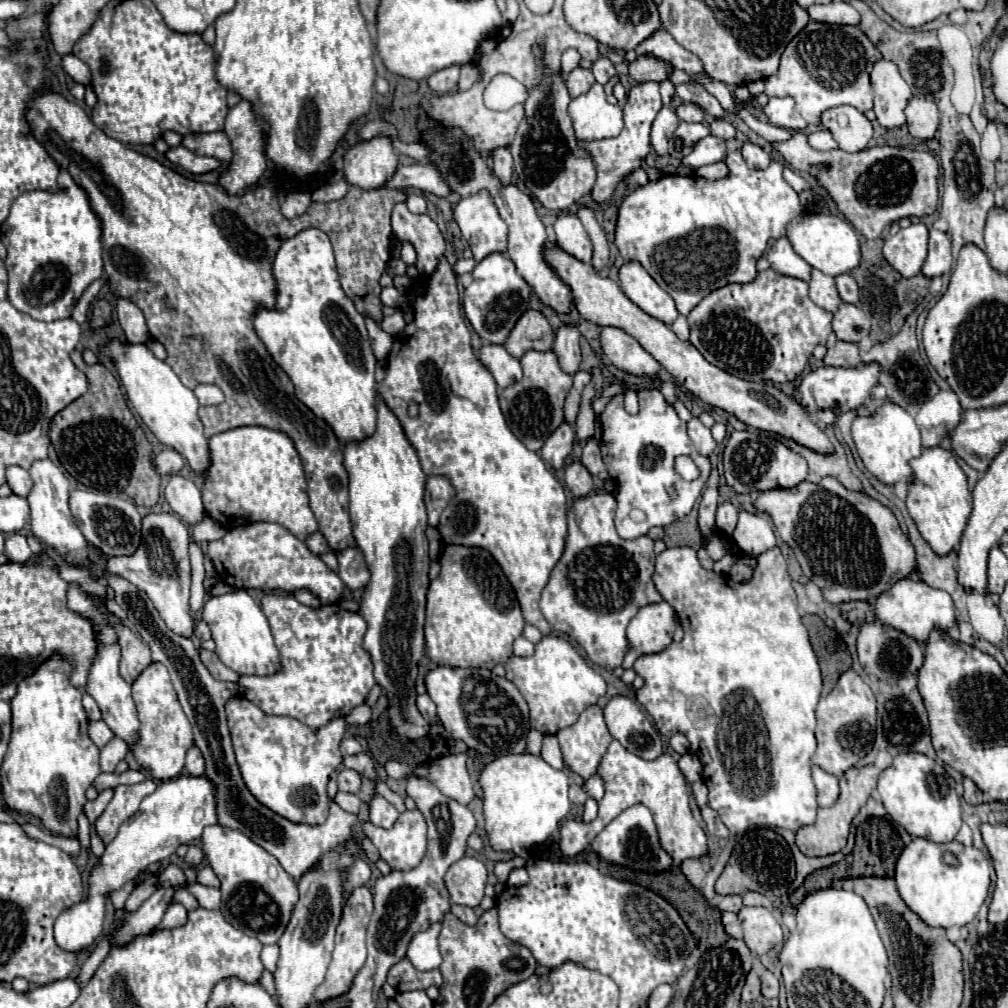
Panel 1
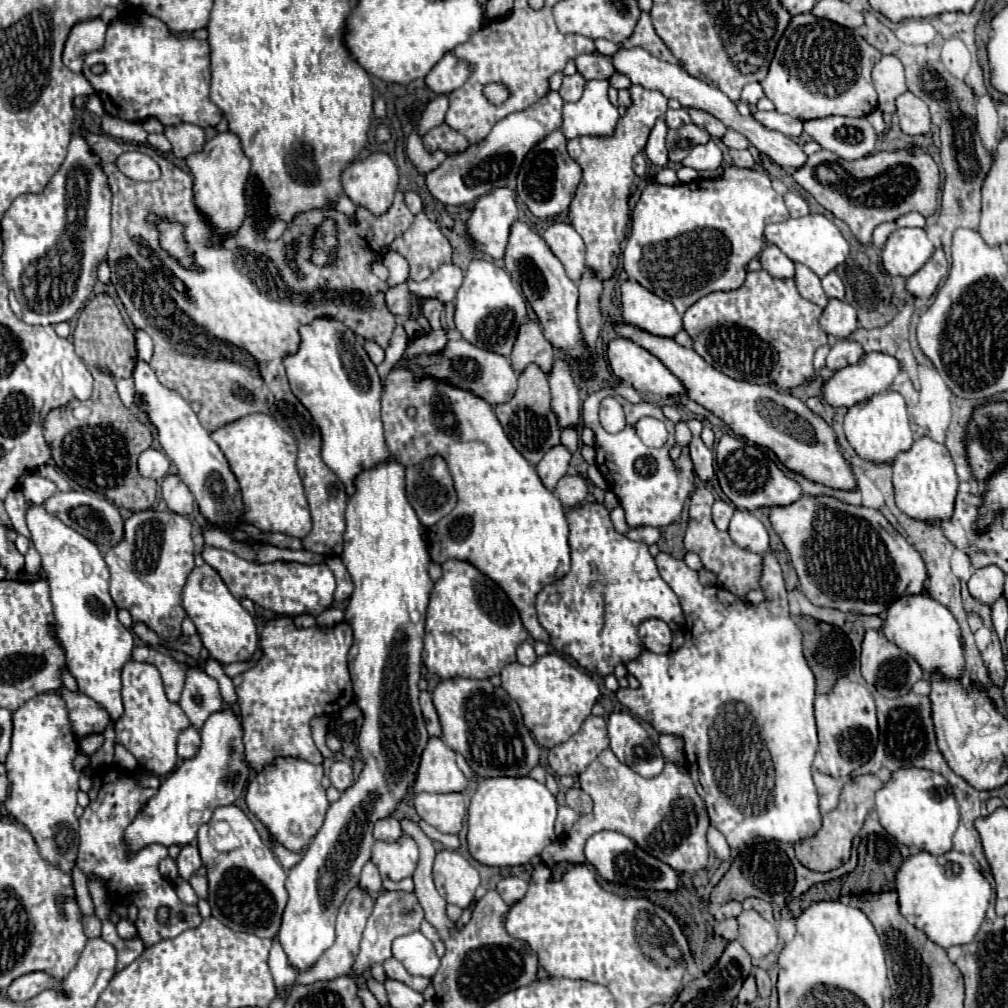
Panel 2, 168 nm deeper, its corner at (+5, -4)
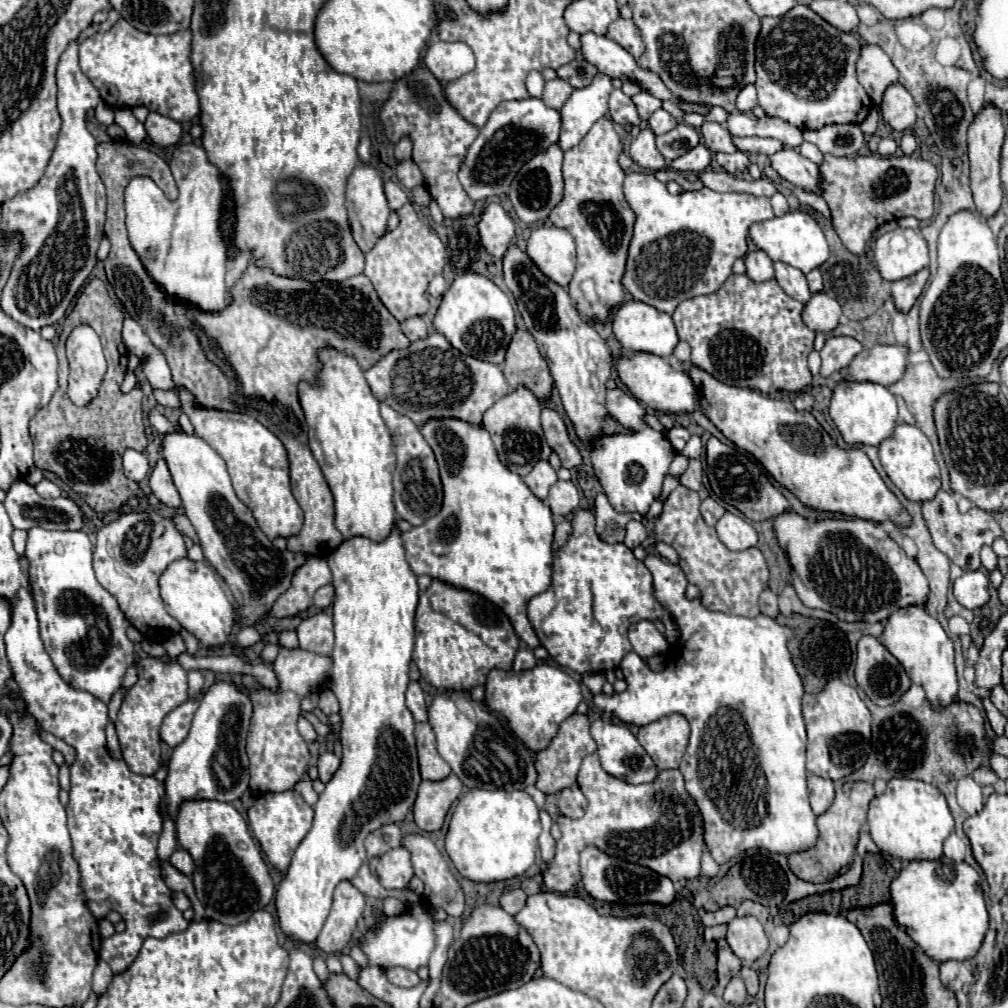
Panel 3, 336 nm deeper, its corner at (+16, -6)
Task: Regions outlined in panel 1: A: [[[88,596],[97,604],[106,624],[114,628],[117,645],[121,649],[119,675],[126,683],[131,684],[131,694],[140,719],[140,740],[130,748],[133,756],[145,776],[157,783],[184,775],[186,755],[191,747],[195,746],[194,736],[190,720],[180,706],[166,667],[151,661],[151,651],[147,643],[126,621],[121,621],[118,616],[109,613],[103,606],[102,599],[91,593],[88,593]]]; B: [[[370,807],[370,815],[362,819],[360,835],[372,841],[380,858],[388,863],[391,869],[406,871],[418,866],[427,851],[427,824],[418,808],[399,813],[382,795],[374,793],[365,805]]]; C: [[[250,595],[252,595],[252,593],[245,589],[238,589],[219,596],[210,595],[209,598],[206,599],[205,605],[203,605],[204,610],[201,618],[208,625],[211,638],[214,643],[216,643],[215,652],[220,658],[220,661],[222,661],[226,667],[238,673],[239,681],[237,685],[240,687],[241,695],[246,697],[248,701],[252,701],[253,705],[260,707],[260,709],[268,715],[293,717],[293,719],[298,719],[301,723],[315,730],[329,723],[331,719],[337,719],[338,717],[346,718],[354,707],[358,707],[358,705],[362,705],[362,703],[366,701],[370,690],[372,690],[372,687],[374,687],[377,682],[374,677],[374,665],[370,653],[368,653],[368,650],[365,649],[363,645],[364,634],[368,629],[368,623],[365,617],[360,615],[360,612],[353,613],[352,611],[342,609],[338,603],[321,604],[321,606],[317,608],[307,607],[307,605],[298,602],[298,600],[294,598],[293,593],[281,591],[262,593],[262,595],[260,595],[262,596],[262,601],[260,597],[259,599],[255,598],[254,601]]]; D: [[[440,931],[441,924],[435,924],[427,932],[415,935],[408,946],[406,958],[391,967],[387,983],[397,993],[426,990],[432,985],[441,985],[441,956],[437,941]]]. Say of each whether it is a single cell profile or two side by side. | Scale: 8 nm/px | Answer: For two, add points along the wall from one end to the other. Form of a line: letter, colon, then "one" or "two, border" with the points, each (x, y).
A: two, border (153, 662), (141, 672), (130, 683)
B: two, border (399, 813), (393, 824), (388, 827), (378, 826), (366, 818)
C: two, border (258, 599), (258, 606), (268, 621), (279, 652), (280, 667), (270, 675), (239, 676)
D: two, border (406, 958), (421, 970), (433, 968), (438, 970)

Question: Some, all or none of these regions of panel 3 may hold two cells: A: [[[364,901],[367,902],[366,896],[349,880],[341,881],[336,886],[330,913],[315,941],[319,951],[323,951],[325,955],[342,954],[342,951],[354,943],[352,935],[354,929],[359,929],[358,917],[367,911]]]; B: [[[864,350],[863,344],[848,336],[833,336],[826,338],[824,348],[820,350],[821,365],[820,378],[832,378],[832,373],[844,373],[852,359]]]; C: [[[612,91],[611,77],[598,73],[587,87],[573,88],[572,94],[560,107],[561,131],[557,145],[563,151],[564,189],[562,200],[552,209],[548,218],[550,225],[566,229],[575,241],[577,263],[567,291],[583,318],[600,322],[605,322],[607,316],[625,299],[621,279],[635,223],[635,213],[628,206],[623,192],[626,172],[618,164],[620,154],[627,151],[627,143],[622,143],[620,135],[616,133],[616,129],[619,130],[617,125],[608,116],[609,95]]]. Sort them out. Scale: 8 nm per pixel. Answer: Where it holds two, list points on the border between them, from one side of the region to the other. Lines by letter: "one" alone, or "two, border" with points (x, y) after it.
A: one
B: one
C: two, border (607, 115), (602, 116), (574, 146), (563, 152)

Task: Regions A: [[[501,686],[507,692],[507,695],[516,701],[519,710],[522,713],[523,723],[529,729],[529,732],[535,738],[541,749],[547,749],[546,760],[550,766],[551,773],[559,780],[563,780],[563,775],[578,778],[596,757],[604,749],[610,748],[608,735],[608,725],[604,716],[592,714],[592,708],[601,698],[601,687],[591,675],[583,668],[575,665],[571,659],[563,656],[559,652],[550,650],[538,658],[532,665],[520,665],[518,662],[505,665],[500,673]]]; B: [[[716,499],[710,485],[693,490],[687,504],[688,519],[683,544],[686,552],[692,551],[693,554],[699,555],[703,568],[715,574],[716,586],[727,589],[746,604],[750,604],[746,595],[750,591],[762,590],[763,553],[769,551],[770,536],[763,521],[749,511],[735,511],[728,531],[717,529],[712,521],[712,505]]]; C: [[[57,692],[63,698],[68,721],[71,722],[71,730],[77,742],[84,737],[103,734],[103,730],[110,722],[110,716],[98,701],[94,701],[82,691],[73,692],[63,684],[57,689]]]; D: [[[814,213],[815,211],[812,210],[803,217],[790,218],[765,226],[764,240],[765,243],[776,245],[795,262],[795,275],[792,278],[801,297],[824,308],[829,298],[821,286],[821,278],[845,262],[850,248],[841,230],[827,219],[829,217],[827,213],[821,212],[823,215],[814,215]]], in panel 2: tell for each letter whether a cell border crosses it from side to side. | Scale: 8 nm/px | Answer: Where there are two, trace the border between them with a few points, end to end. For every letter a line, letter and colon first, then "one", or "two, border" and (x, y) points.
A: two, border (591, 713), (569, 738), (547, 750)
B: two, border (728, 531), (728, 535), (739, 546), (762, 555)
C: one
D: two, border (795, 263), (805, 264), (820, 278)

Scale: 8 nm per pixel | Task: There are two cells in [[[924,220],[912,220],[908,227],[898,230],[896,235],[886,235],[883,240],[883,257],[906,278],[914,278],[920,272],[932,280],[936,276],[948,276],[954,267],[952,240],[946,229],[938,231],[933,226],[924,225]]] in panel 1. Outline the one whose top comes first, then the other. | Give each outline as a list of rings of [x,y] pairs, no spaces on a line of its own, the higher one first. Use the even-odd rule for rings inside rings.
[[[912,220],[908,227],[896,235],[886,235],[883,240],[883,257],[906,278],[914,278],[921,272],[927,256],[929,225],[924,220]]]
[[[930,226],[927,256],[921,269],[923,275],[931,280],[938,275],[944,277],[950,275],[955,263],[951,250],[952,240],[946,229],[938,231]]]

